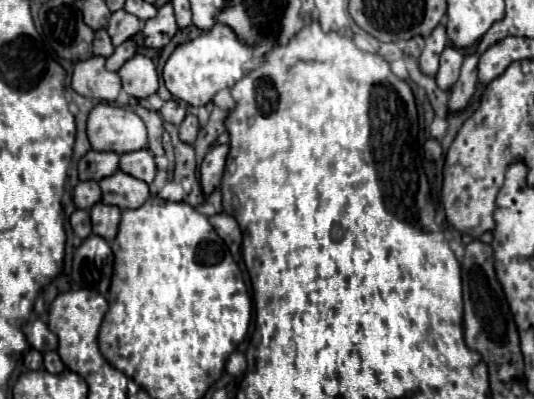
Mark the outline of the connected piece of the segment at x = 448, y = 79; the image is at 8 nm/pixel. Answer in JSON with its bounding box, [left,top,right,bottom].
[436,46,464,90]

